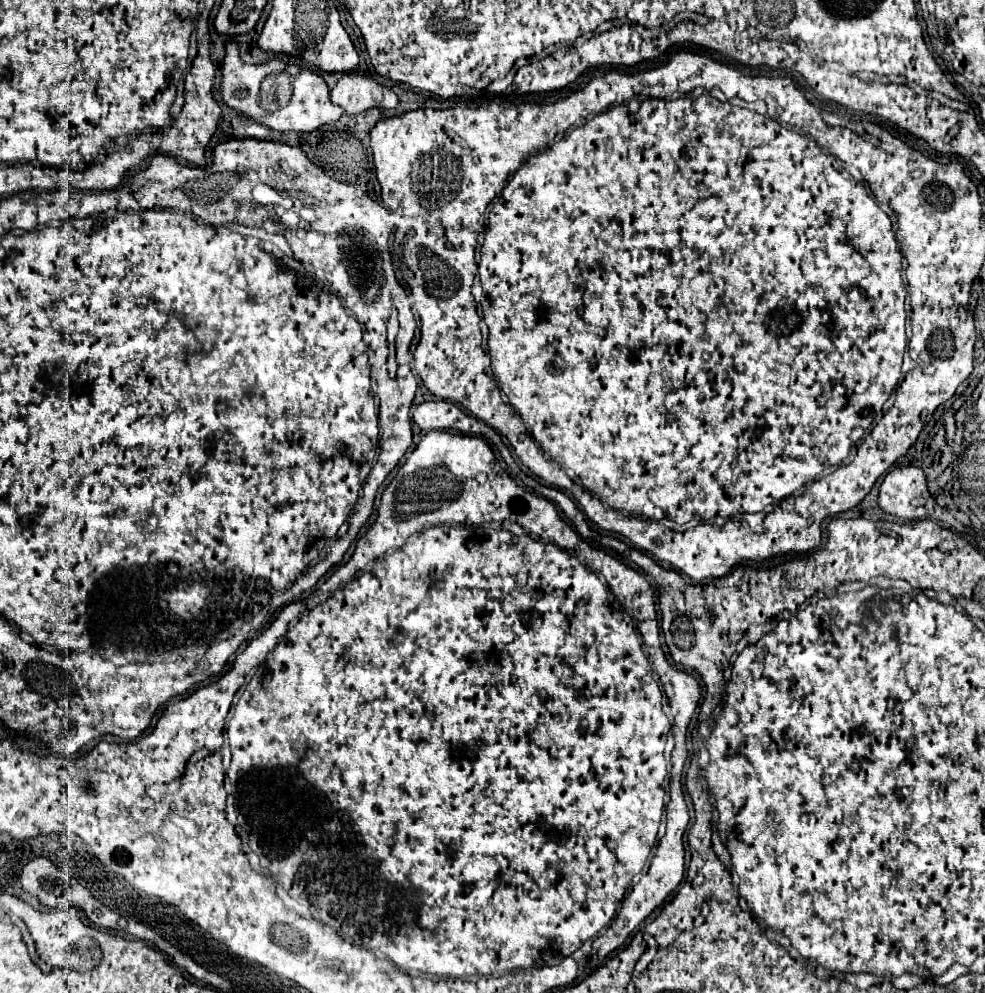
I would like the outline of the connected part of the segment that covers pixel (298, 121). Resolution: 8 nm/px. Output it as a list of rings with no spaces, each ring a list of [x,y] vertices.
[[[237,42],[227,44],[219,96],[243,118],[255,120],[275,132],[315,132],[317,128],[333,124],[343,116],[343,110],[331,102],[329,88],[321,76],[299,66],[289,66],[281,60],[257,65],[243,63],[239,58]]]

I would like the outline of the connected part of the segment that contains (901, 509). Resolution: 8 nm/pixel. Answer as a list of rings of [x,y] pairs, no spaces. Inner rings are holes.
[[[913,466],[895,468],[885,476],[879,488],[877,504],[879,508],[883,508],[883,512],[893,514],[901,520],[933,518],[937,522],[947,524],[949,528],[955,522],[955,518],[943,508],[939,508],[939,516],[933,516],[937,504],[927,490],[923,470]]]

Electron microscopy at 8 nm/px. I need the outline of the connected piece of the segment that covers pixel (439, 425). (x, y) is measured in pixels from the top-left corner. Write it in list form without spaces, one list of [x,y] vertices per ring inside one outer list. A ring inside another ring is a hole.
[[[443,400],[419,404],[413,414],[413,420],[425,432],[429,432],[429,430],[457,430],[467,436],[471,436],[471,422],[479,422],[479,420],[467,416],[455,404],[443,402]]]

